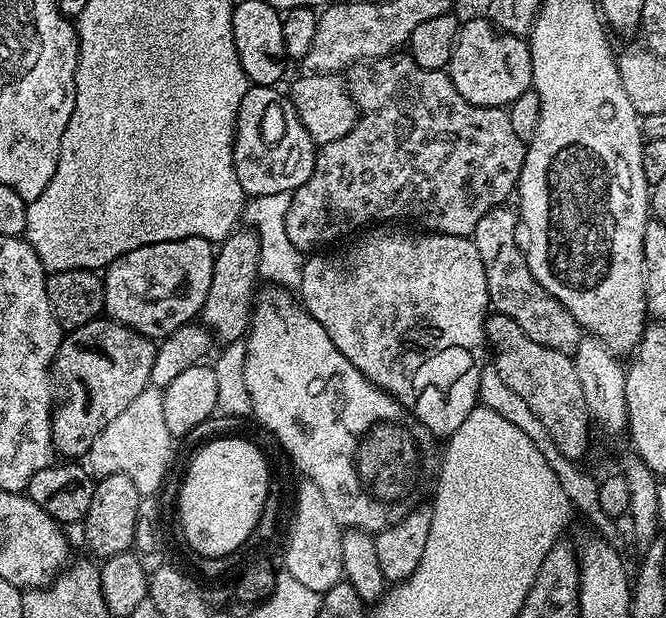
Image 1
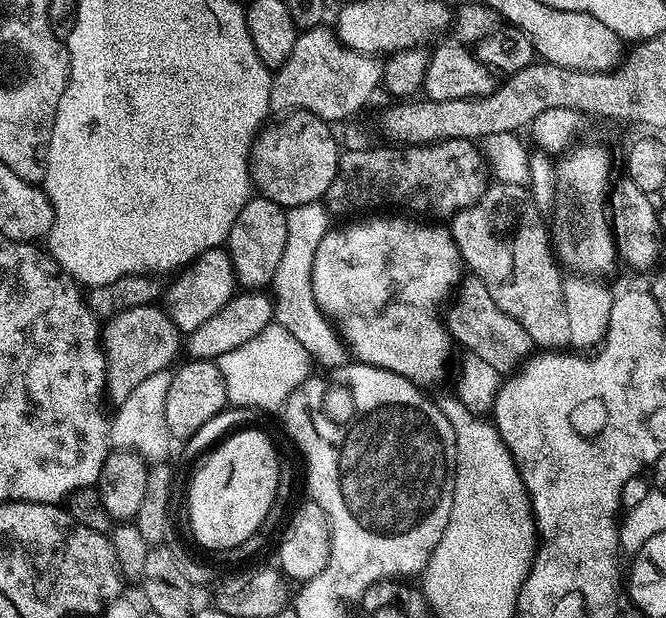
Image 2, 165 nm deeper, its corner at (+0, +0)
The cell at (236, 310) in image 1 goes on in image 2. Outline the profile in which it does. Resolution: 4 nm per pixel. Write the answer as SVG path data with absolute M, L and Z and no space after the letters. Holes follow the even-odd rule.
M253 195L246 202L246 206L242 206L238 218L234 218L234 226L230 226L226 241L226 251L236 275L237 285L244 290L267 289L274 278L274 270L278 270L278 262L282 262L282 250L285 248L285 209L270 202L270 198Z

